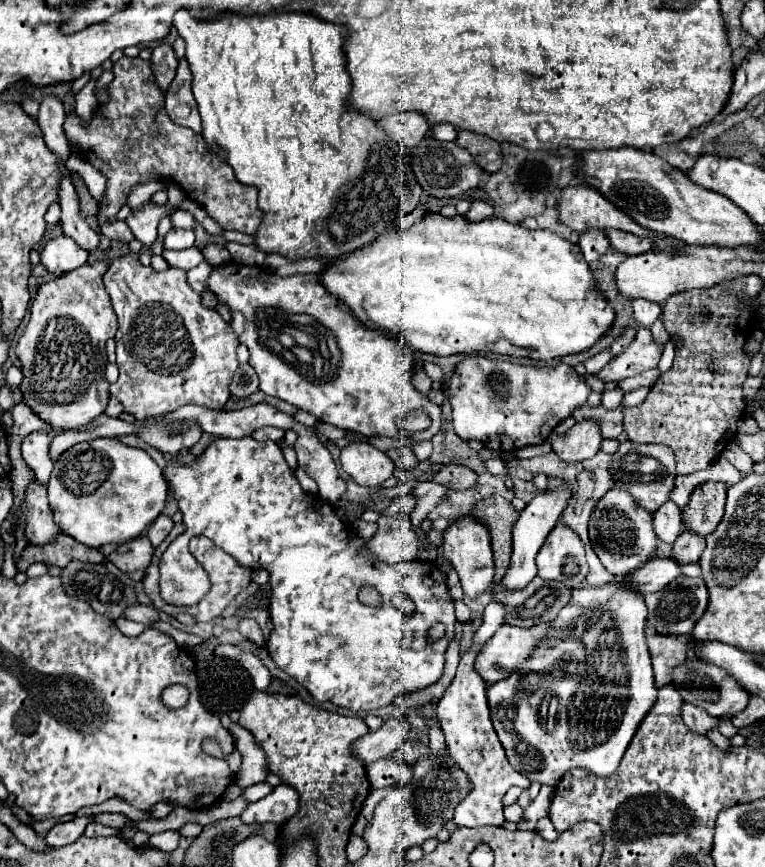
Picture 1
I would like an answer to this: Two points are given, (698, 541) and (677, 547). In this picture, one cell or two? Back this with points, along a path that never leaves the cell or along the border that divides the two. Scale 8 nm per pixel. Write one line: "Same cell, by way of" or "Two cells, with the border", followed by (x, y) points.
Same cell, by way of (683, 553)

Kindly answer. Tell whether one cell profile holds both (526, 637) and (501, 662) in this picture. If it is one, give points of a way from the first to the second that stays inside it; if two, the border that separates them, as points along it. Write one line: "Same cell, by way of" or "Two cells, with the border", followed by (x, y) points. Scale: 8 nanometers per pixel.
Same cell, by way of (510, 647)

